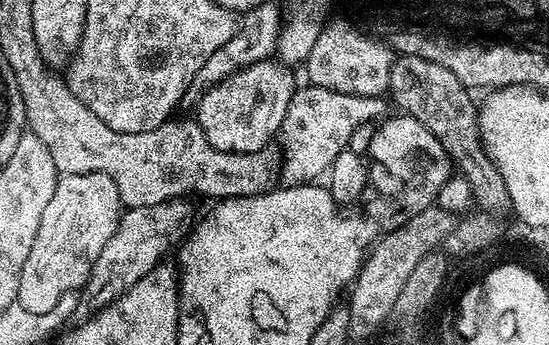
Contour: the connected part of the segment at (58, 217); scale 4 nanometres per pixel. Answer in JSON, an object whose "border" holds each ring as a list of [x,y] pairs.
{"border":[[[101,173],[64,175],[57,180],[54,196],[46,203],[30,255],[22,267],[16,292],[16,304],[28,313],[51,313],[54,306],[66,296],[75,294],[89,284],[94,263],[102,255],[110,235],[120,222],[122,206],[114,179]]]}

